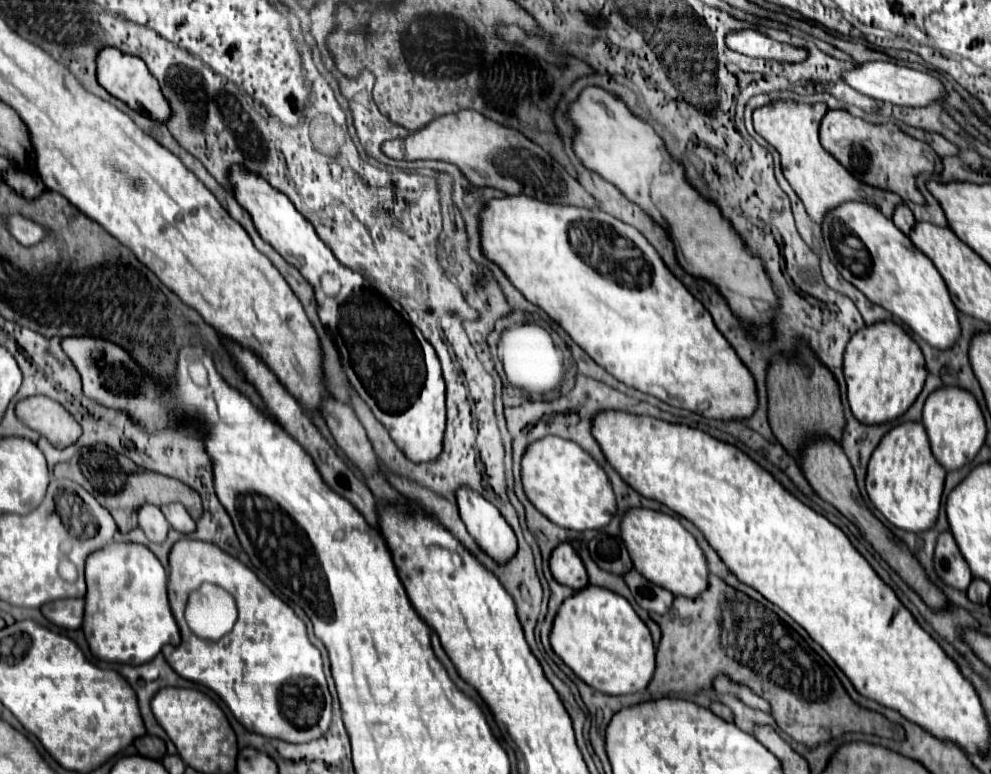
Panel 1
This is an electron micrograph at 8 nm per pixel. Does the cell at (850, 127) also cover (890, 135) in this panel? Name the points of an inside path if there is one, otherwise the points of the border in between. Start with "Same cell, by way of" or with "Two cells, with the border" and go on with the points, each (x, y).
Same cell, by way of (870, 128)

